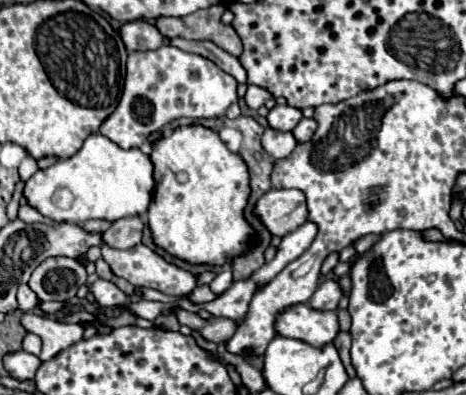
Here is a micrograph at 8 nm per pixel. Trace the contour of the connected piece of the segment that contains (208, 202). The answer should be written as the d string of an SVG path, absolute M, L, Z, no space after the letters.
M189 125L189 127L179 127L175 129L169 137L161 137L155 145L153 145L153 153L151 153L151 161L155 165L155 191L153 191L153 199L149 203L149 229L151 229L151 237L153 237L153 243L157 247L161 247L163 251L167 251L169 255L177 257L177 259L183 259L185 263L191 263L191 265L225 265L227 261L233 261L235 257L241 257L245 255L249 249L251 249L251 235L253 235L253 229L251 225L247 223L245 219L245 207L247 207L247 199L249 199L249 193L251 193L251 187L249 187L249 173L247 173L247 165L243 163L243 159L237 155L237 153L231 153L227 149L227 145L219 139L219 135L207 127L201 127L201 125Z

